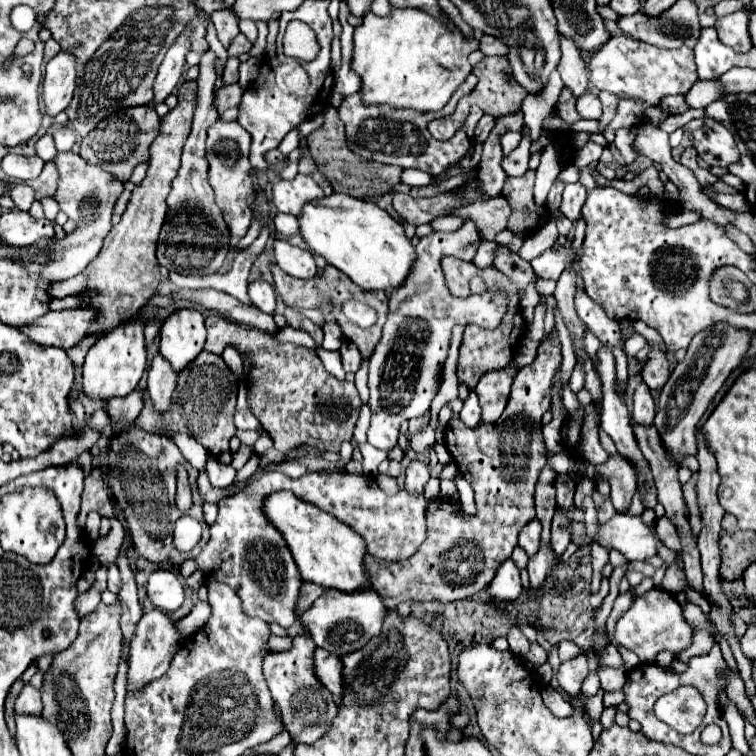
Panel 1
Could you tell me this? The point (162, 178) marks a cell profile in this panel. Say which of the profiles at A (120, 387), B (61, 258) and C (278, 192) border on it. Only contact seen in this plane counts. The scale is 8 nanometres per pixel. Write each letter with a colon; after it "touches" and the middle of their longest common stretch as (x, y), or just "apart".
A: touches (108, 330)
B: touches (99, 250)
C: apart

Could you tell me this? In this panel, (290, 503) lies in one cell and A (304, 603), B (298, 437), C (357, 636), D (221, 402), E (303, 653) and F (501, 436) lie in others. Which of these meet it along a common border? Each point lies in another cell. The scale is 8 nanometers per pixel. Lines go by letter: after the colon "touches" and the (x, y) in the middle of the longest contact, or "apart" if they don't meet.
A: touches (314, 583)
B: apart
C: touches (347, 590)
D: apart
E: apart
F: touches (364, 569)

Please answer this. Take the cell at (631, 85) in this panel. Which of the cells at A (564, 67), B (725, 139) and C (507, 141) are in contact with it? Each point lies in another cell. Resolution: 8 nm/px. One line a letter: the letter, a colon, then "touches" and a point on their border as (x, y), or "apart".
A: touches (588, 73)
B: apart
C: apart

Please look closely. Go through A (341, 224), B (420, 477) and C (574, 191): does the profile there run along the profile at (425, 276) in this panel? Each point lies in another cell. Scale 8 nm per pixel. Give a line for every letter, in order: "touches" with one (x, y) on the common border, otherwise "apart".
A: touches (406, 272)
B: apart
C: apart

